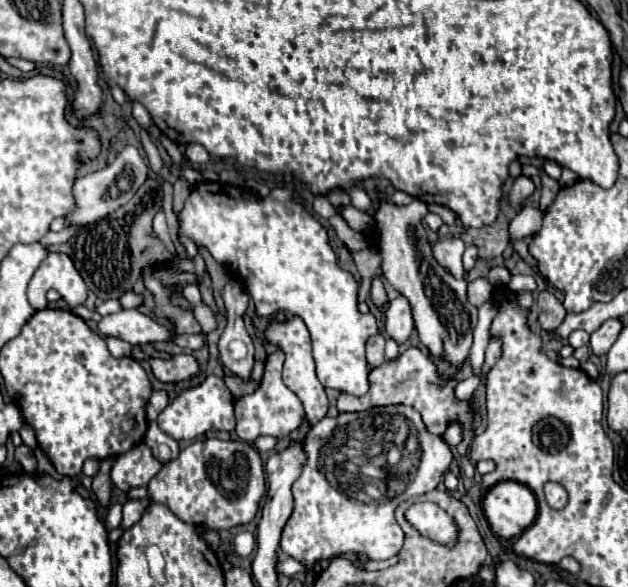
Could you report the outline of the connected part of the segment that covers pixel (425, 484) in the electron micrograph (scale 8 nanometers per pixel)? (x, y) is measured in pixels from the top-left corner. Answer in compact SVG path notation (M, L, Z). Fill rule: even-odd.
M399 406L397 414L403 416L405 420L409 420L409 424L417 430L417 442L419 442L419 450L421 450L421 460L419 460L419 468L417 468L415 478L407 484L403 494L395 496L395 500L405 502L413 496L431 492L439 486L443 476L451 470L453 452L441 436L435 436L435 434L427 432L425 424L421 422L421 416L413 408Z

